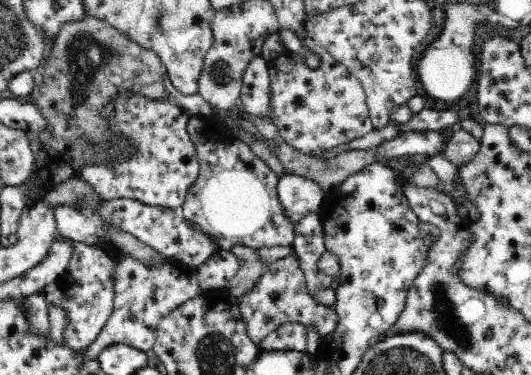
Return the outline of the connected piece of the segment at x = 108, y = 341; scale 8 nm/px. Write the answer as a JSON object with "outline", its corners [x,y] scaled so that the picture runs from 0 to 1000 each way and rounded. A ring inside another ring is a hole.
{"outline":[[[211,653],[211,685],[218,693],[213,832],[183,904],[166,923],[168,955],[185,955],[196,931],[215,917],[254,923],[282,941],[294,907],[294,869],[303,845],[328,816],[373,789],[382,776],[373,760],[367,715],[337,701],[339,693],[311,693],[298,712],[275,712],[269,701],[234,680],[228,664],[218,664],[215,653]]]}

